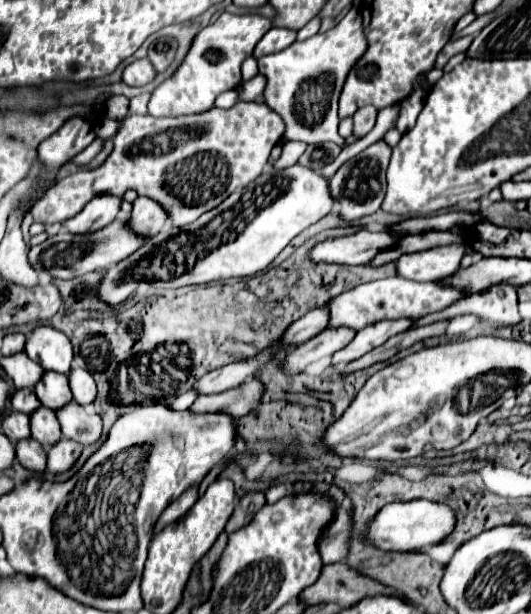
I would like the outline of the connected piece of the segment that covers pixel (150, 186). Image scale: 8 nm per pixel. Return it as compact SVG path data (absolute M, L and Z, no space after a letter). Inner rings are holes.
M238 101L230 109L216 109L198 113L198 115L184 115L184 117L172 117L172 119L156 119L152 115L126 115L124 119L108 119L104 117L102 123L96 125L96 135L100 139L112 139L114 149L106 157L106 161L92 169L92 171L78 171L70 177L60 179L54 183L44 197L32 207L34 221L40 223L60 223L84 209L84 205L96 197L96 195L118 195L122 197L128 189L134 189L138 195L150 197L158 201L168 215L174 219L176 227L190 225L196 221L202 213L218 207L232 191L252 183L268 163L272 147L282 139L284 135L284 123L282 117L268 109L268 105L260 103L242 103Z

